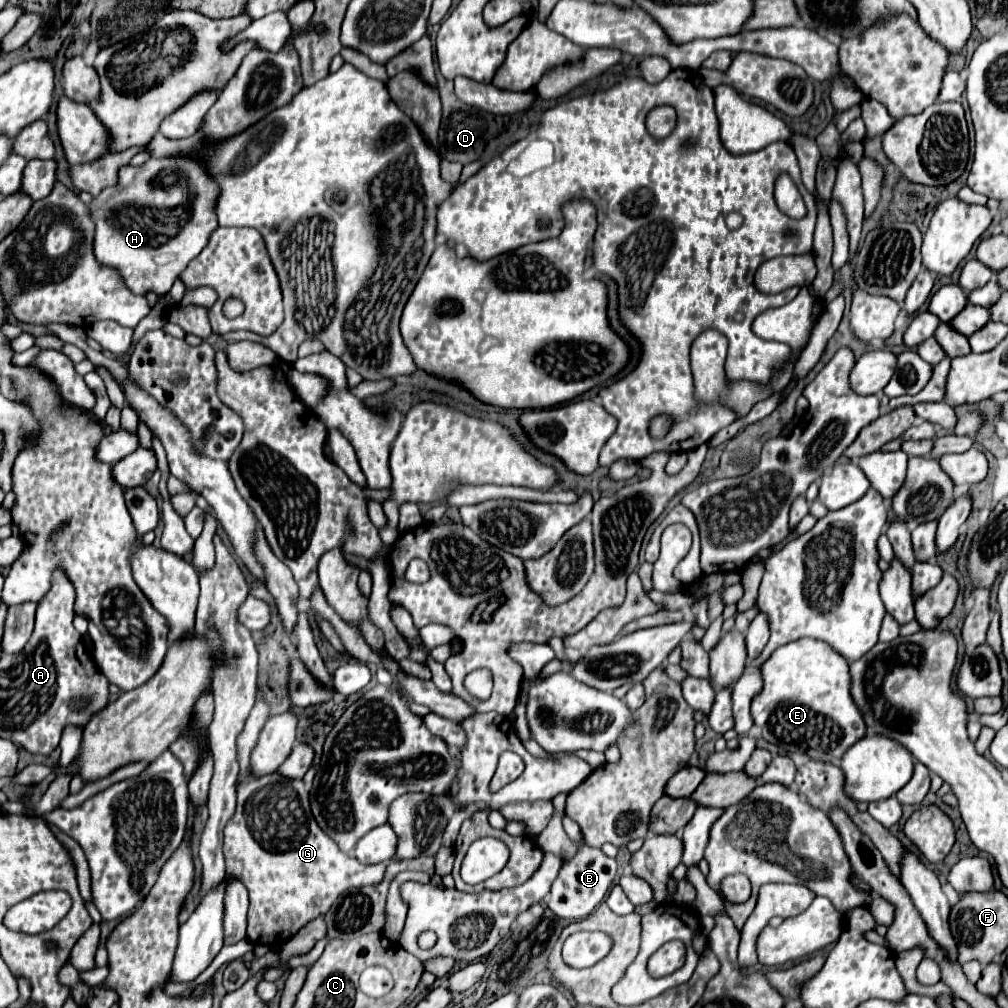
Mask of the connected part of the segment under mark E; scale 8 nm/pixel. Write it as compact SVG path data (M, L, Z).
M797 639L771 653L771 657L761 665L763 673L763 693L755 697L751 705L751 715L755 725L761 729L761 737L789 753L805 753L811 759L831 761L841 759L845 751L865 737L867 725L861 717L859 707L851 697L851 673L849 661L839 655L831 645L817 639Z

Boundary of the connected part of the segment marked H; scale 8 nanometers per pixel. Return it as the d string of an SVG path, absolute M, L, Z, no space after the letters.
M161 157L149 159L139 167L123 165L119 169L117 183L103 189L89 205L91 221L95 223L93 255L101 265L117 269L125 287L133 295L147 295L149 291L155 295L165 295L187 263L207 245L207 237L217 229L215 197L217 185L211 177L207 177L201 161Z

